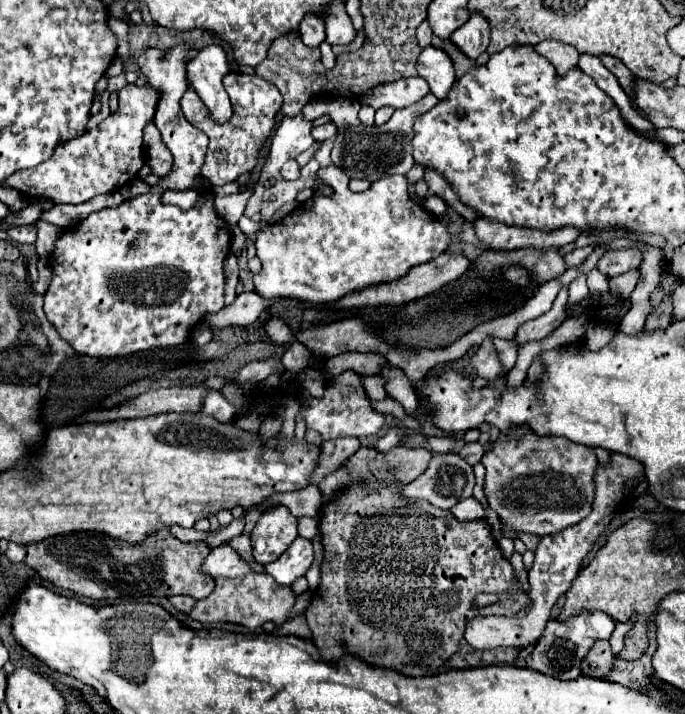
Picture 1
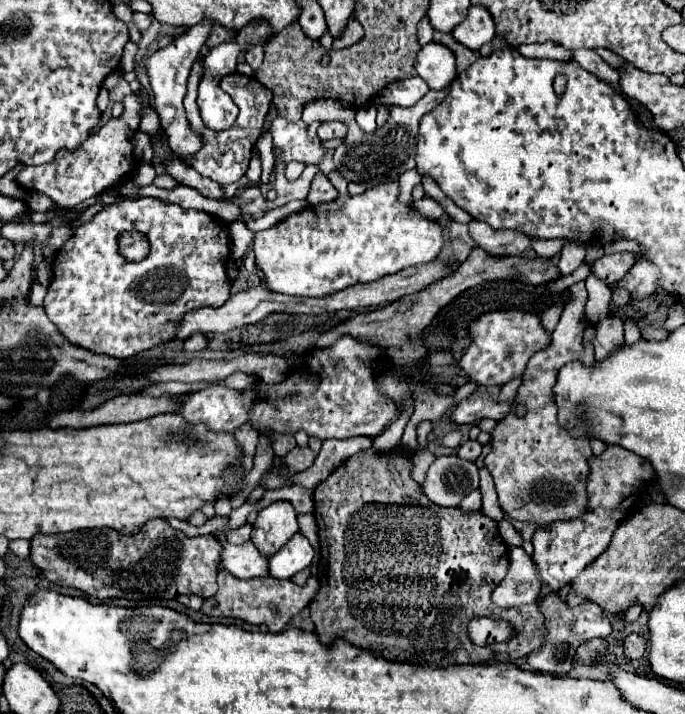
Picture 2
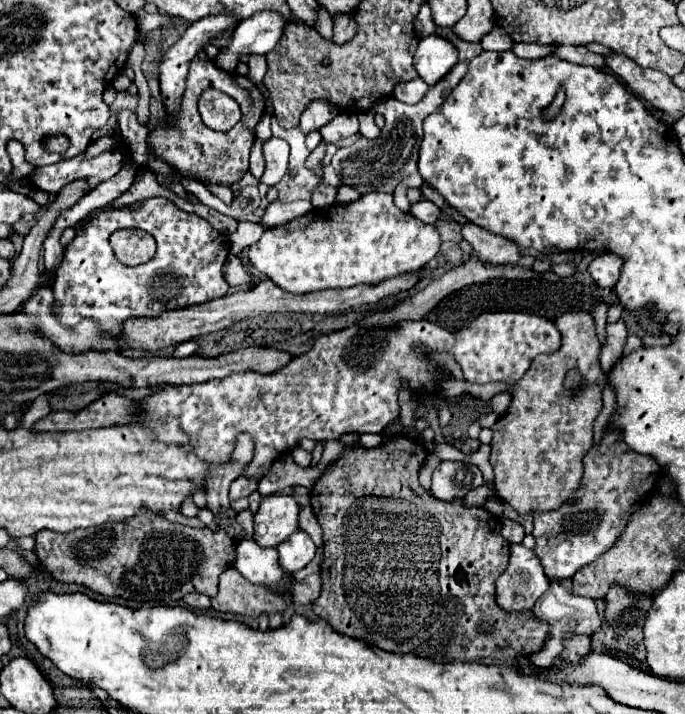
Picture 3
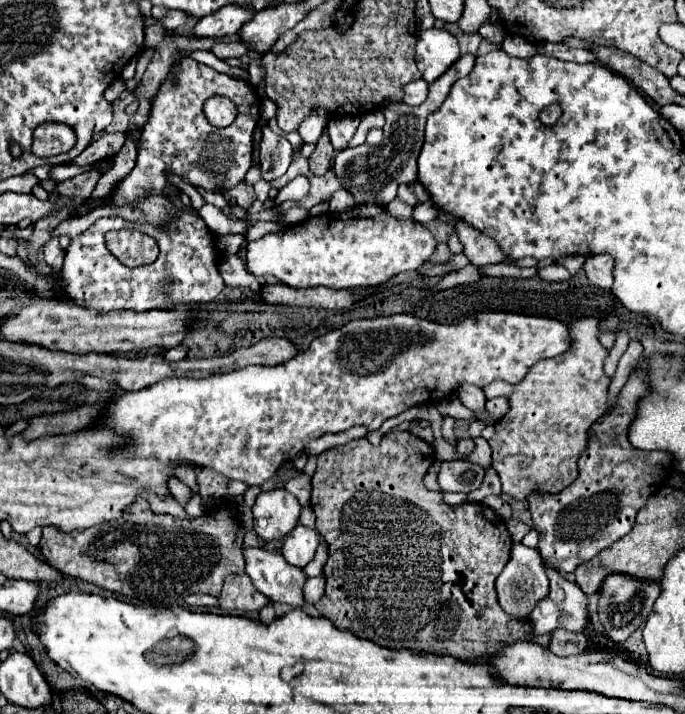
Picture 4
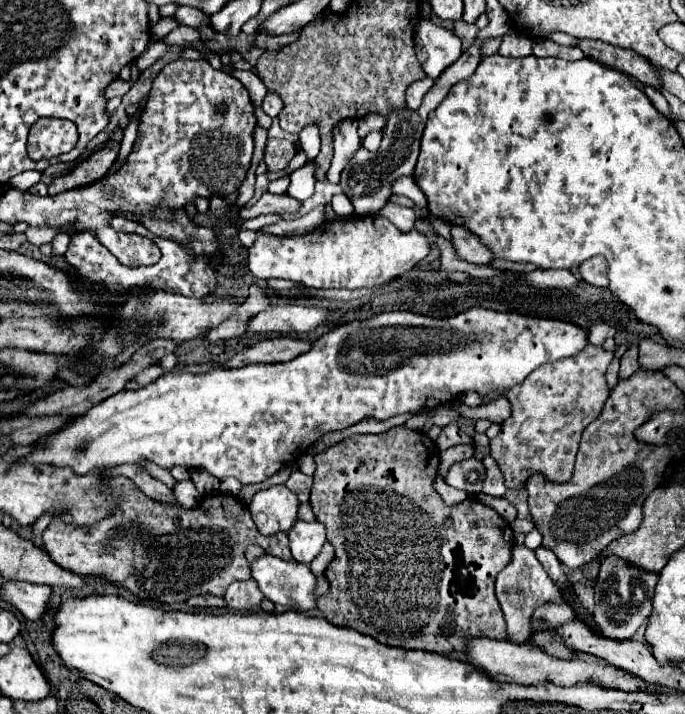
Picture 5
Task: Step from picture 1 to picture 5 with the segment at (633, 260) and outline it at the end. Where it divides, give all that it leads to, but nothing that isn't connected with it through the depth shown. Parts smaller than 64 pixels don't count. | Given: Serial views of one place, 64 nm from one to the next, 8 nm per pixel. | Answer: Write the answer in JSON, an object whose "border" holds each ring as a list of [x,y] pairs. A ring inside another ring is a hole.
{"border":[[[596,256],[596,258],[590,258],[586,260],[584,264],[580,264],[578,268],[578,276],[588,282],[588,284],[594,284],[594,286],[608,286],[608,278],[606,278],[606,270],[608,270],[608,264],[602,256]]]}

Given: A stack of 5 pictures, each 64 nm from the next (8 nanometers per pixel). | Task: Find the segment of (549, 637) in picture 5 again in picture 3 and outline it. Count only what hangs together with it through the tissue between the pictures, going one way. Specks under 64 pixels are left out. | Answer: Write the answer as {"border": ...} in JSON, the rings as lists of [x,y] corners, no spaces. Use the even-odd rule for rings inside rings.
{"border":[[[564,636],[564,652],[574,652],[576,658],[590,652],[590,636]]]}

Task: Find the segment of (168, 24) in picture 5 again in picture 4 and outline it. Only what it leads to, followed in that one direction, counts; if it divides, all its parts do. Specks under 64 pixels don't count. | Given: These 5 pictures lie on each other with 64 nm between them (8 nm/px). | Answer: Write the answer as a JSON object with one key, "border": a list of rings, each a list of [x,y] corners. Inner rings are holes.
{"border":[[[152,24],[146,28],[146,48],[156,46],[158,42],[164,40],[164,36],[168,34],[168,30],[162,24]]]}

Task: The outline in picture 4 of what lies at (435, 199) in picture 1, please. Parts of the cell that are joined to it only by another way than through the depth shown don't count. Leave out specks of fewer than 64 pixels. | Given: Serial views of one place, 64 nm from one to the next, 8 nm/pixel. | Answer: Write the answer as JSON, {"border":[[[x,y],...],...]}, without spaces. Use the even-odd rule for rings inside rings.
{"border":[[[428,200],[428,202],[424,202],[424,204],[418,204],[416,208],[414,208],[414,220],[418,220],[418,222],[430,222],[430,220],[434,220],[436,218],[436,208],[432,206],[432,202]]]}

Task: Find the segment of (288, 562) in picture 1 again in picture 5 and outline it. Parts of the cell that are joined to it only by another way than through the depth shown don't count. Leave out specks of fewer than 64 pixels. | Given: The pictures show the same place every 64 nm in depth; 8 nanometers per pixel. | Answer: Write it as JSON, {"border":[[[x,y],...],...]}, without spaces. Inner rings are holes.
{"border":[[[298,520],[288,532],[288,538],[290,538],[292,556],[296,558],[296,562],[310,564],[326,542],[326,528],[324,524],[318,524],[318,520],[314,522]]]}

